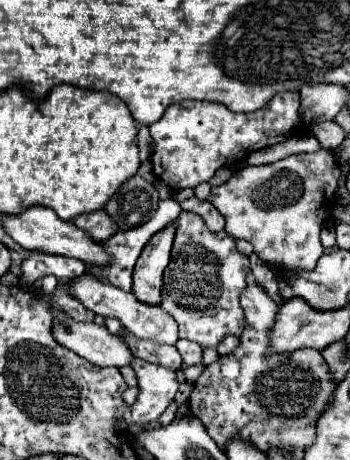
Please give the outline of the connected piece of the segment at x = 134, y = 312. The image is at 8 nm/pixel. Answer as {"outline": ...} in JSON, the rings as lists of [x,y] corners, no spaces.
{"outline":[[[81,274],[81,278],[69,280],[69,294],[77,298],[87,310],[101,314],[101,316],[115,316],[129,332],[137,334],[139,338],[155,340],[159,344],[174,346],[179,340],[178,325],[172,316],[165,314],[159,306],[145,306],[137,302],[137,298],[131,292],[123,292],[113,284],[107,284],[99,278],[93,278],[89,274]]]}

